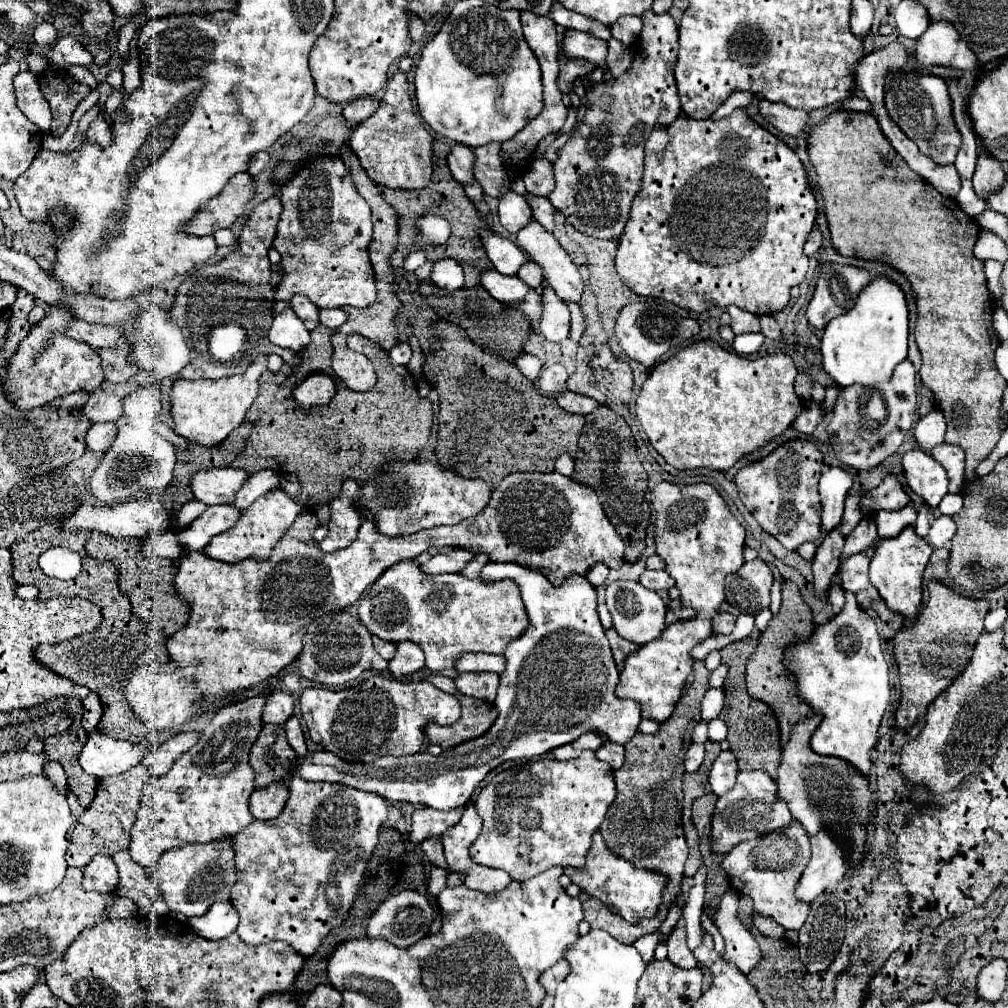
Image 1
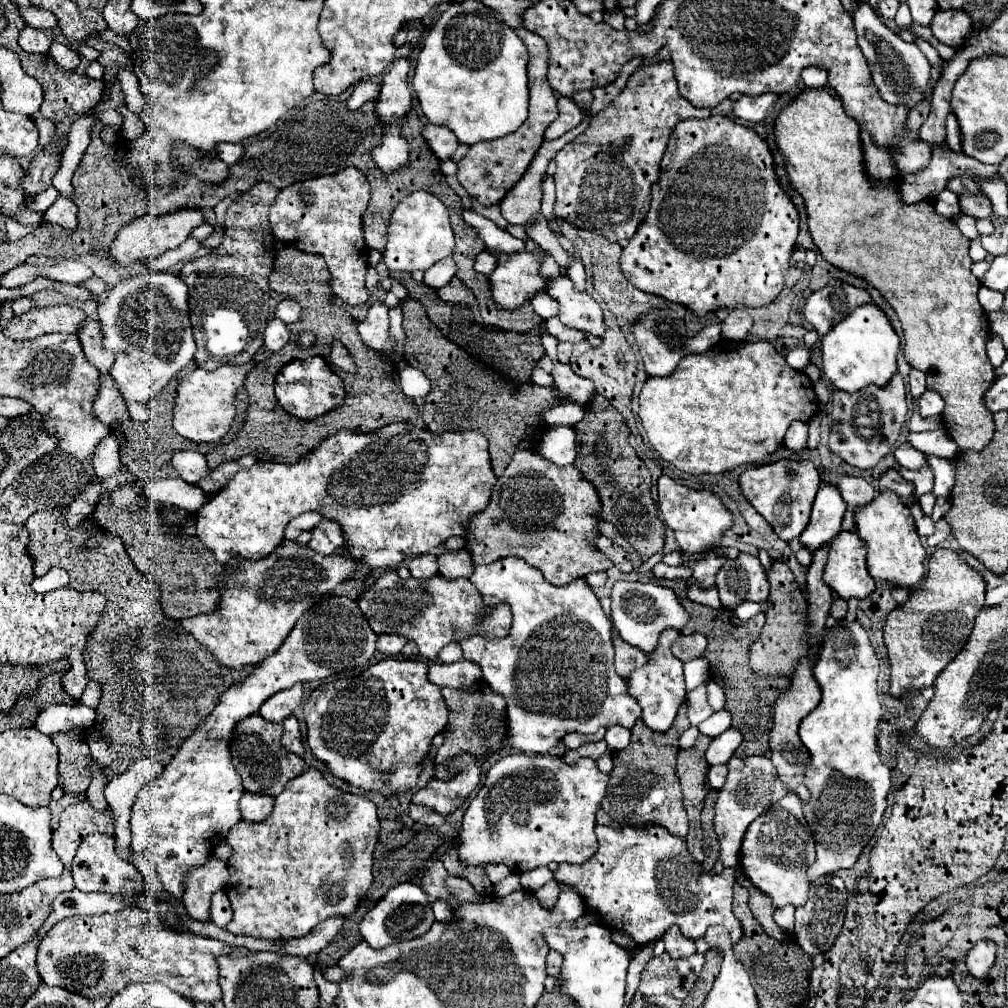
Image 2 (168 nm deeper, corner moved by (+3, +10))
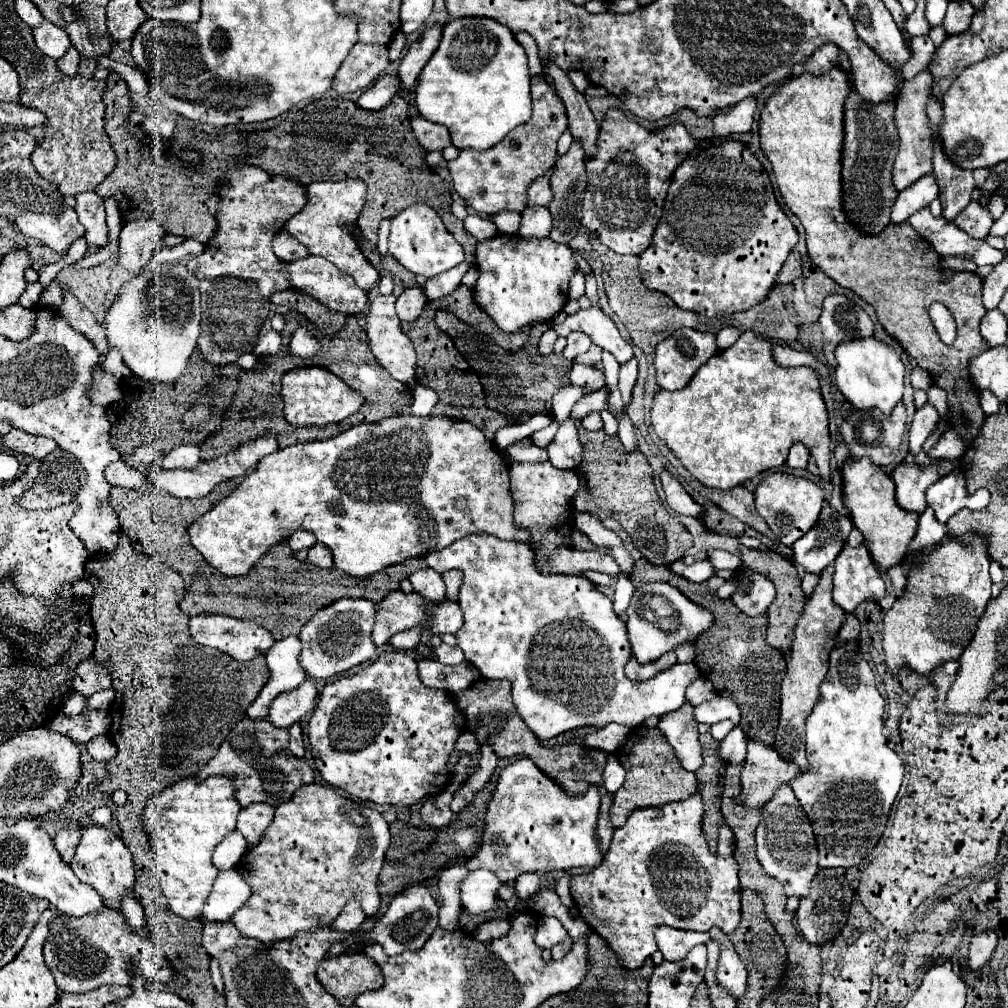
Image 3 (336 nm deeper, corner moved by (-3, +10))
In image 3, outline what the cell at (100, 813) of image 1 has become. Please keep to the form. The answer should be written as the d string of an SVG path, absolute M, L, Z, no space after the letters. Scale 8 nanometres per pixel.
M78 828L60 830L60 832L54 836L54 846L56 846L56 850L60 852L60 856L62 856L64 862L70 862L70 860L72 860L78 842L80 842L80 830L78 830Z

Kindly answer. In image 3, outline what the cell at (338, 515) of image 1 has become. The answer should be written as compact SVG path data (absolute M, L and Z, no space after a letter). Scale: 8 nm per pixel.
M316 544L314 548L308 550L308 562L318 568L332 568L334 566L332 552L328 548L324 548L322 544Z

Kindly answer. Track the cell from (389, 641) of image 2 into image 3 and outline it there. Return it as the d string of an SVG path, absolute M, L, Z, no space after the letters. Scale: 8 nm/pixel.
M422 624L410 628L410 630L404 630L396 636L390 638L390 644L396 648L396 650L404 650L404 652L410 652L410 650L416 650L420 646L420 636L422 636Z

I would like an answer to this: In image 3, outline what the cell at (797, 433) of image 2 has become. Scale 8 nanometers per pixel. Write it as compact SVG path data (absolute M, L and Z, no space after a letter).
M796 442L796 444L790 448L790 454L788 454L786 464L788 464L790 468L806 470L806 466L808 466L808 458L810 458L808 448L806 448L802 442Z

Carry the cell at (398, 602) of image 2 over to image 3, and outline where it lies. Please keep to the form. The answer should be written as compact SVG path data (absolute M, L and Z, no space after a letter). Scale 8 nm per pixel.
M402 590L388 594L380 604L380 610L376 614L376 622L374 622L374 630L372 630L372 642L376 646L384 646L388 644L388 640L396 634L402 632L406 628L412 628L416 624L424 624L424 632L422 632L422 644L428 644L432 638L430 626L428 626L428 618L424 614L424 608L428 606L426 600L416 594L404 594Z

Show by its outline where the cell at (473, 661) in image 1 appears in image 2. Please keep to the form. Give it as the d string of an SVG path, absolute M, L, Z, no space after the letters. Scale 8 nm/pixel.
M450 642L450 644L446 644L446 646L442 648L442 652L438 654L438 658L440 658L442 662L458 662L458 660L464 660L464 656L462 656L462 648L460 648L458 642Z

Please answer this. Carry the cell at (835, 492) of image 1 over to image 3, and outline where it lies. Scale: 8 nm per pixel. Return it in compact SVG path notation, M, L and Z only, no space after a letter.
M824 504L816 526L796 540L796 544L792 544L792 564L800 566L804 572L820 574L836 560L850 530L850 518L840 516L836 510Z

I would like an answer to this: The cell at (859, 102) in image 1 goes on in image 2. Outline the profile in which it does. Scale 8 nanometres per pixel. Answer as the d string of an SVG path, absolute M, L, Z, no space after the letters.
M810 66L802 72L802 82L808 86L808 88L816 88L816 90L822 90L826 86L826 72L822 68L816 68L816 66Z

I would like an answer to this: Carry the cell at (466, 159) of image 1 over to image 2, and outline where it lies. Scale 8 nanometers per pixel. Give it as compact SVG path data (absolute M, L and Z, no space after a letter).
M426 124L422 134L424 134L428 146L432 148L432 152L434 152L440 160L450 160L452 154L456 152L456 148L458 148L458 140L456 140L454 132L450 132L450 128Z

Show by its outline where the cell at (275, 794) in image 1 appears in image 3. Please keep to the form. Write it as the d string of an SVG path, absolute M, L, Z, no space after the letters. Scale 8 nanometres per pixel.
M250 804L240 810L236 830L240 830L242 836L246 838L248 850L260 842L260 836L270 826L272 818L274 818L274 808L270 804Z

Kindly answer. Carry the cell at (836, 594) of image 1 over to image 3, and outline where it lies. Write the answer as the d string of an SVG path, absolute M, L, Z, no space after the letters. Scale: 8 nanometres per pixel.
M846 614L846 620L838 632L838 640L850 642L850 640L858 640L858 636L860 636L860 622L856 620L854 614Z

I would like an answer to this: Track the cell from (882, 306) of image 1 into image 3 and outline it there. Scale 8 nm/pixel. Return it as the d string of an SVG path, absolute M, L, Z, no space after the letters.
M866 338L840 344L836 348L836 360L836 386L846 396L846 400L858 410L878 408L884 416L890 416L894 406L902 400L904 390L904 364L900 356L876 338Z

